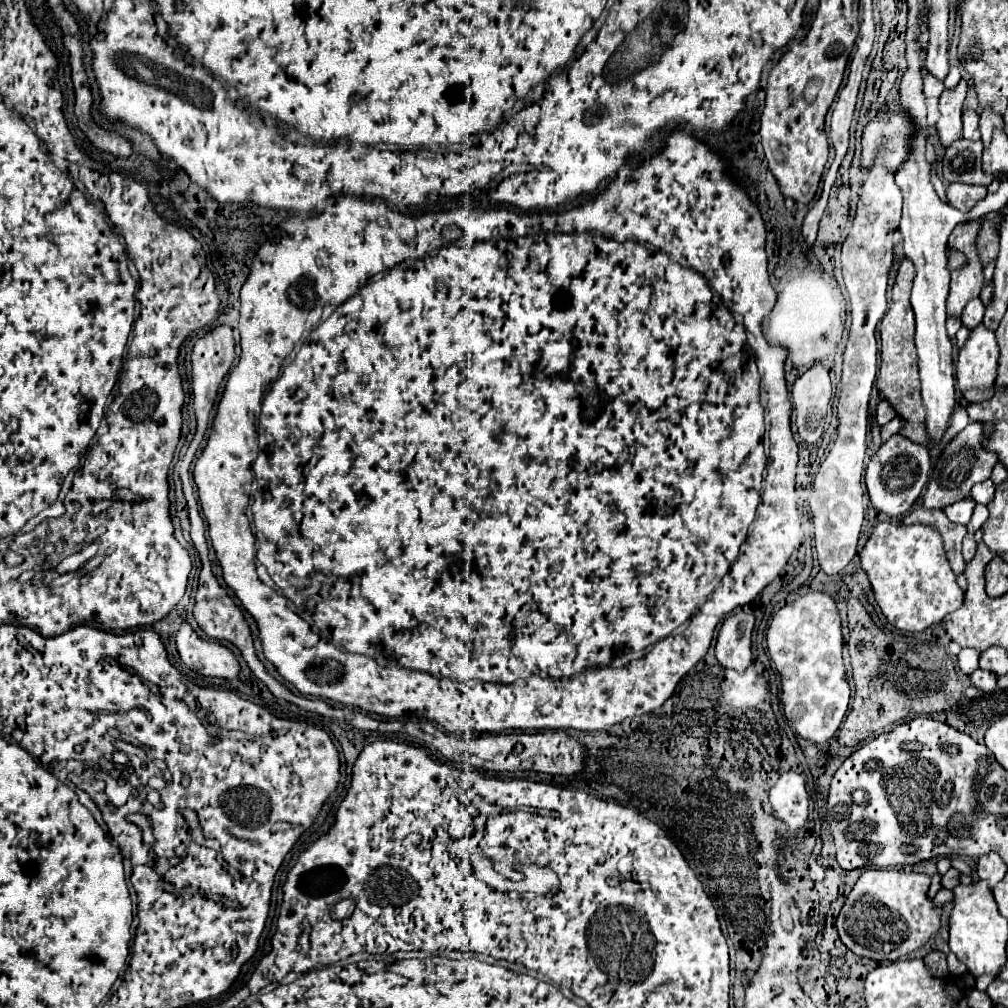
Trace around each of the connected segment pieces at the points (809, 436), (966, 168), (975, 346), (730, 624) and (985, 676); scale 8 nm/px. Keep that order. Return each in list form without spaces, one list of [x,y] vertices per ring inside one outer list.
[[[820,363],[810,367],[792,385],[796,427],[798,427],[798,435],[806,443],[816,443],[820,439],[826,423],[826,409],[830,397],[832,397],[830,377]]]
[[[954,141],[944,153],[942,177],[948,183],[960,181],[968,185],[990,185],[994,177],[982,173],[982,141]]]
[[[978,325],[970,331],[964,347],[958,353],[956,383],[960,389],[990,389],[998,367],[998,345],[994,331]]]
[[[742,613],[730,615],[718,633],[716,641],[716,659],[726,669],[744,671],[752,663],[752,649],[750,649],[750,637],[752,637],[754,617],[744,617]]]
[[[976,669],[972,675],[970,675],[970,681],[974,687],[982,689],[982,691],[994,691],[996,689],[996,673],[992,671],[986,671],[986,669]]]

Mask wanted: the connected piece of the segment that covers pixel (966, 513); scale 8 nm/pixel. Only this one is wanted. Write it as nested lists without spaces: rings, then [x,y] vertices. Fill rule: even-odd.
[[[966,497],[966,499],[962,499],[962,501],[954,503],[954,505],[948,505],[948,507],[944,507],[942,511],[946,513],[946,517],[948,517],[952,523],[966,525],[966,523],[970,521],[970,517],[972,517],[974,505],[976,505],[976,501],[974,501],[972,497]]]

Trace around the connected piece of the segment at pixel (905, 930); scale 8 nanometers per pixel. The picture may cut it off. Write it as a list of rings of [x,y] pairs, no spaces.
[[[864,869],[836,917],[836,929],[840,933],[842,943],[852,953],[874,961],[896,961],[898,957],[916,951],[940,927],[940,907],[934,907],[932,899],[928,899],[926,895],[928,887],[930,887],[930,877],[924,873],[914,873],[904,869]]]

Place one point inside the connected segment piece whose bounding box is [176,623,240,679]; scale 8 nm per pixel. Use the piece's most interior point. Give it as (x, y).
(208, 658)

